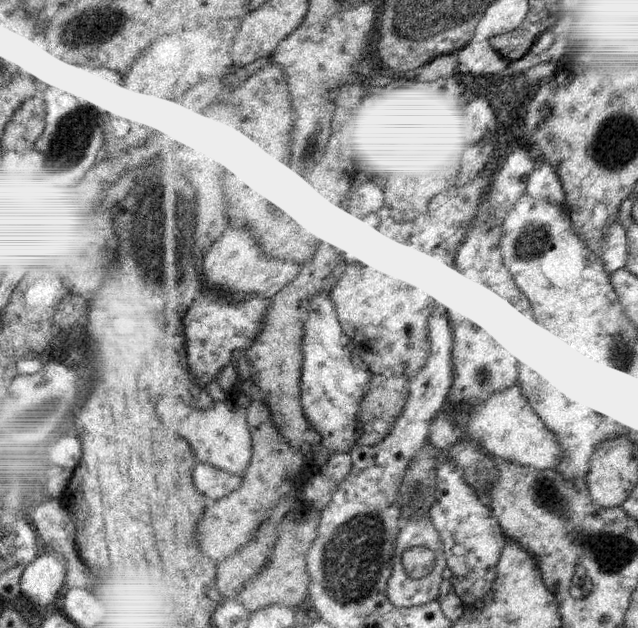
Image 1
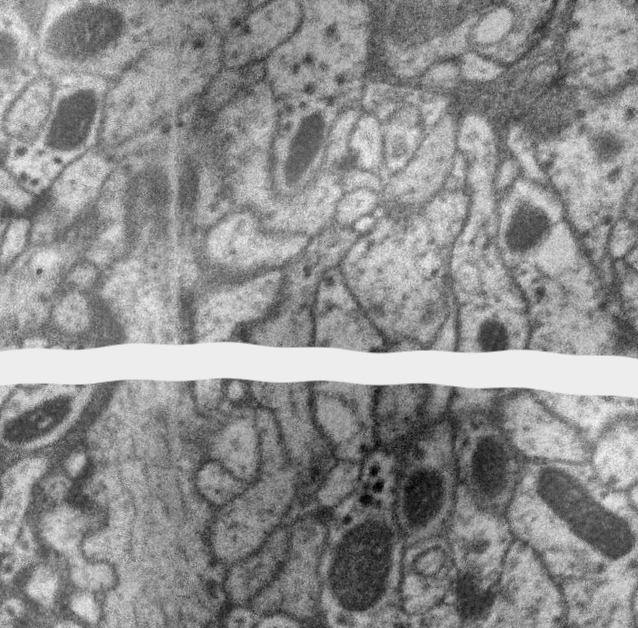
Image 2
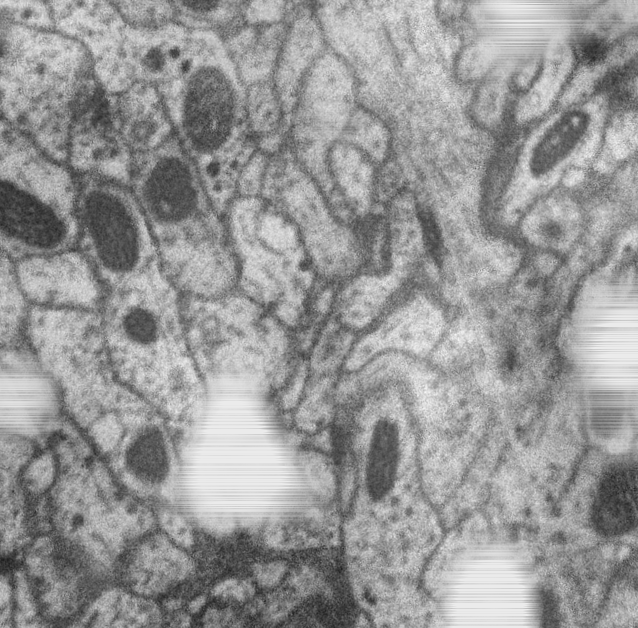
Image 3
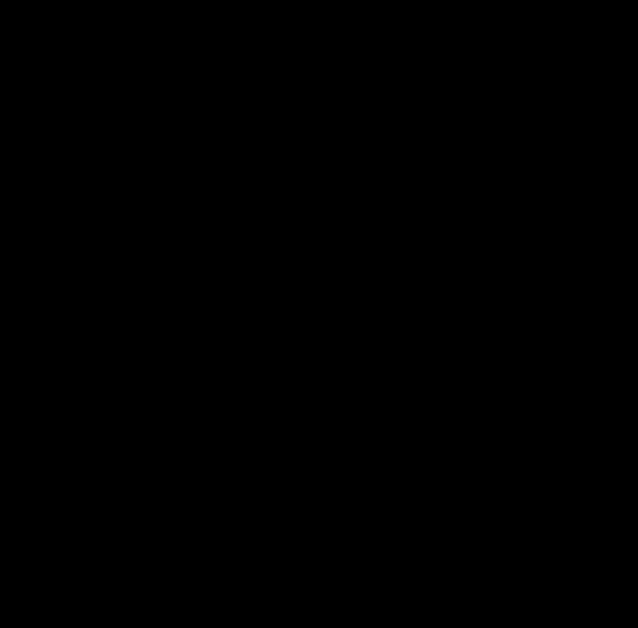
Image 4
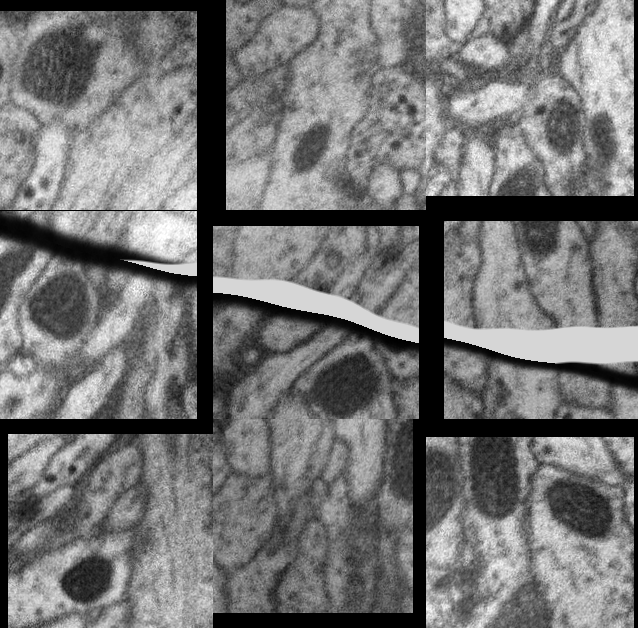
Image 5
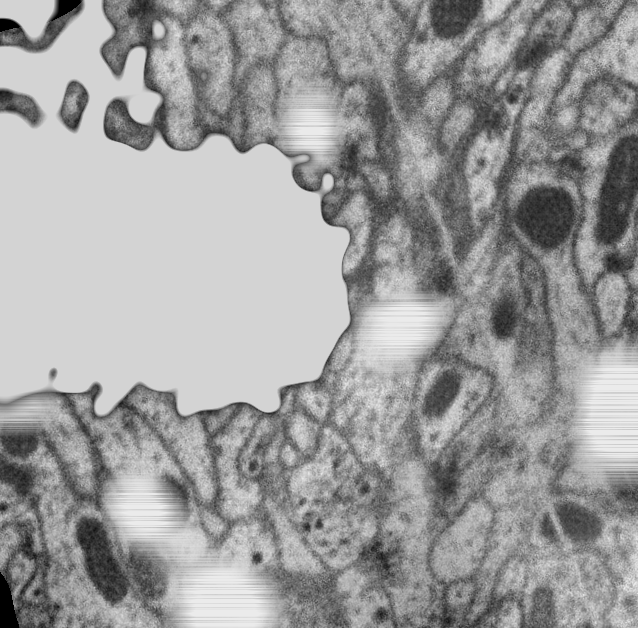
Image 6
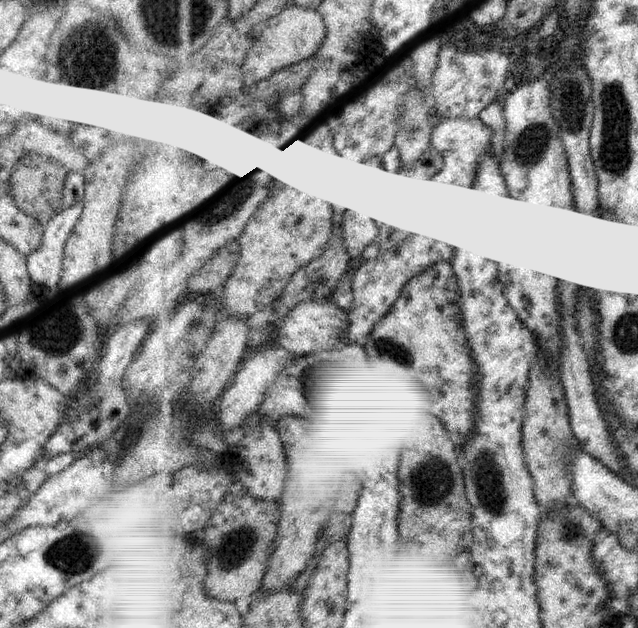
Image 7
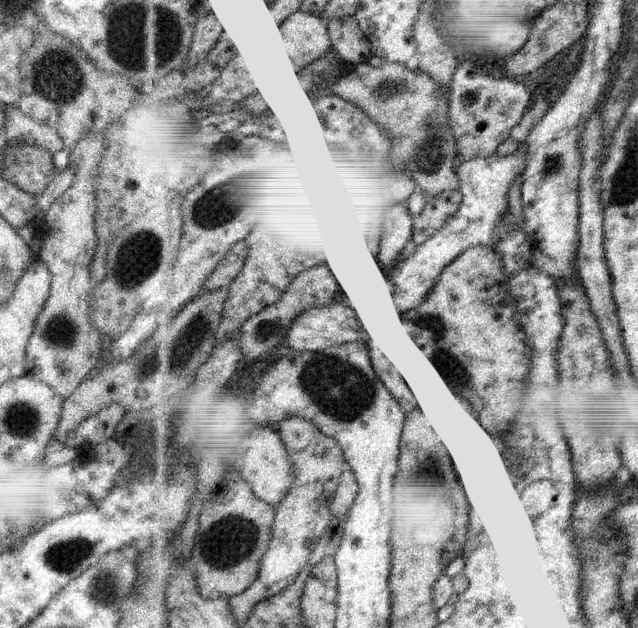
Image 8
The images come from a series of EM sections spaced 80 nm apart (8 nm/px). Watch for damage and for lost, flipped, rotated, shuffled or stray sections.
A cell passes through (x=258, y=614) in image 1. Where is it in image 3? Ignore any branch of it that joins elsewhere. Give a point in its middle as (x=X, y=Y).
(x=267, y=4)

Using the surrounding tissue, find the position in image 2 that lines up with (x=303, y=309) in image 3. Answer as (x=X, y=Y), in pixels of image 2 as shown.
(x=333, y=309)

